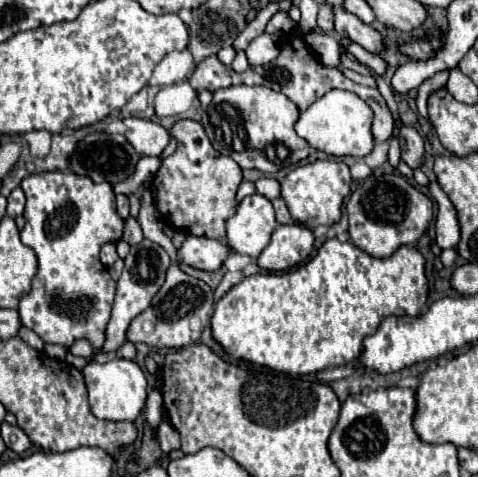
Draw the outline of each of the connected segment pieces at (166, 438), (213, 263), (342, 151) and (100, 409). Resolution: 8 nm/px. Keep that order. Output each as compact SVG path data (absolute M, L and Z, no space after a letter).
M161 422L159 424L159 434L157 434L157 440L159 440L159 446L165 454L169 454L171 450L177 450L181 446L179 442L179 433L171 422Z
M187 236L185 244L179 250L181 262L199 268L199 270L219 270L225 258L231 254L231 248L223 240L211 240L205 236Z
M329 90L315 100L295 122L295 132L309 142L311 148L333 154L333 156L367 156L373 150L373 134L369 130L373 112L357 94L347 90Z
M113 358L107 364L87 364L83 368L83 378L87 384L87 392L89 392L91 412L97 418L133 422L141 414L145 406L145 398L147 398L147 380L135 362Z

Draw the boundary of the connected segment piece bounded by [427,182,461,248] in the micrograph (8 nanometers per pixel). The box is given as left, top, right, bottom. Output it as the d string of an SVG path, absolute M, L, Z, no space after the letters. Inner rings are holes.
M429 182L429 194L437 200L439 204L439 214L437 214L437 244L439 248L455 248L461 230L457 226L457 212L453 210L453 204L449 202L447 194L441 190L437 182Z

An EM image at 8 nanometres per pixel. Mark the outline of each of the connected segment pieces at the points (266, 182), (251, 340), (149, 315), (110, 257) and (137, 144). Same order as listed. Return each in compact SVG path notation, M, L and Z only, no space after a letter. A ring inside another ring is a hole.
M259 178L255 186L257 186L257 192L265 194L269 200L279 198L279 182L275 178Z
M337 238L333 240L327 240L315 254L315 258L311 258L307 264L295 268L295 270L289 270L289 272L281 272L281 274L253 274L253 276L247 276L243 278L237 286L233 286L223 298L217 300L215 304L215 312L213 312L213 318L211 318L211 334L213 334L213 340L217 340L225 354L229 358L235 358L235 360L245 360L245 362L251 362L251 364L259 364L259 366L267 366L275 372L285 372L285 374L313 374L313 372L319 372L319 370L325 370L325 368L333 368L333 366L343 366L343 364L349 364L353 362L355 358L359 358L361 354L361 342L365 336L371 336L375 334L379 322L387 316L397 316L397 314L409 314L409 316L417 316L423 312L425 308L425 302L427 302L427 278L425 278L425 260L423 256L413 248L413 246L401 246L397 252L393 252L389 258L373 258L369 256L367 252L359 250L355 244L351 242L339 242Z
M177 260L171 262L167 270L167 280L161 290L153 296L147 310L143 310L127 328L125 338L129 342L143 342L147 346L157 348L183 348L195 343L203 329L210 324L208 316L213 306L213 290L203 282L189 274L185 274Z
M109 242L109 244L105 244L103 248L101 248L101 262L105 264L105 266L113 266L113 262L117 260L119 256L117 256L117 250L115 250L115 244L113 242Z
M131 116L123 118L123 124L127 126L125 138L141 156L159 156L171 140L169 132L151 120Z

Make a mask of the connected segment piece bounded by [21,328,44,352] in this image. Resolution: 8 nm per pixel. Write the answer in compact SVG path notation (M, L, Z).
M21 328L21 338L27 342L27 344L36 349L37 351L43 351L44 342L35 334L35 332L31 332L29 328Z

